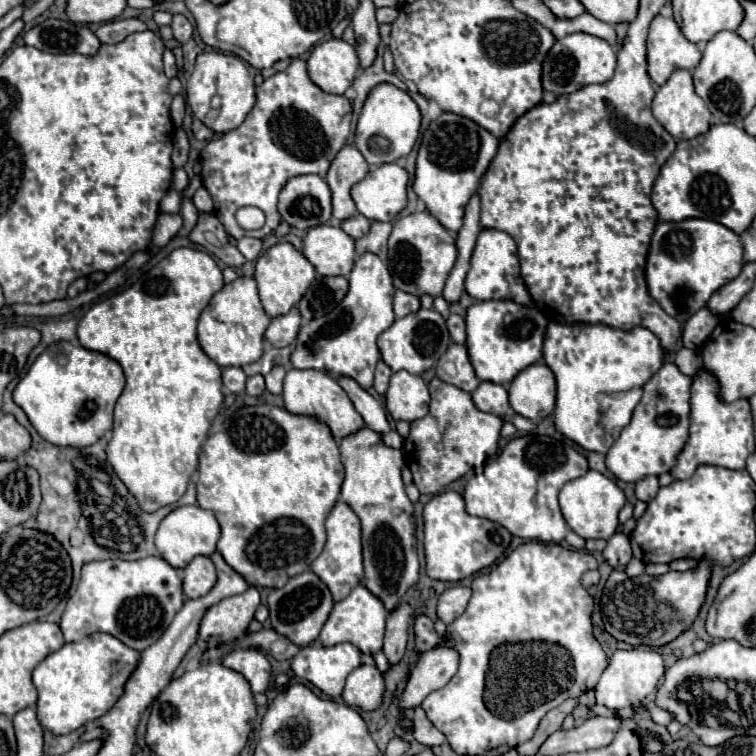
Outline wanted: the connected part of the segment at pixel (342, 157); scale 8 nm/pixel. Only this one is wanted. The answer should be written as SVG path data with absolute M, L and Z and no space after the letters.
M346 144L336 158L332 160L324 180L330 186L332 192L332 216L334 220L346 220L350 216L356 216L358 210L350 198L350 188L360 182L368 172L368 164L362 158L362 154Z

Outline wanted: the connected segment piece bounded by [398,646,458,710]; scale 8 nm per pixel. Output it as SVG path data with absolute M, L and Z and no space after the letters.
M438 646L430 652L424 652L416 666L412 668L406 688L398 698L398 708L408 710L422 704L422 700L448 684L448 680L458 670L458 654L452 648Z

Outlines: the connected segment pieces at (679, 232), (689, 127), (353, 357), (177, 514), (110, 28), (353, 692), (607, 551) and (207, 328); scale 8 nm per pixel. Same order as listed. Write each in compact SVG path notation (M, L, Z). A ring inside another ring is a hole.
M704 218L658 222L650 240L646 282L650 296L680 324L704 308L710 296L734 280L744 266L742 244L736 232Z
M676 70L668 78L668 82L658 88L654 102L652 102L652 112L654 112L654 118L678 140L696 138L704 134L712 124L712 114L708 112L708 106L704 104L704 100L696 96L694 86L692 86L692 76L688 70Z
M364 252L354 262L348 282L350 282L350 288L344 300L332 312L328 312L328 316L314 318L302 324L298 338L292 344L294 350L290 354L290 366L300 370L304 368L322 370L334 378L348 376L356 380L360 388L368 390L372 386L374 368L380 360L376 338L396 318L392 312L394 286L386 264L372 252Z
M180 506L160 522L160 528L156 532L156 548L170 566L182 570L194 556L210 556L216 550L218 538L220 526L210 510L202 510L200 506Z
M128 18L128 20L112 20L112 22L106 22L102 24L98 30L96 30L96 36L100 42L104 44L116 44L120 40L124 40L128 34L132 32L142 32L146 30L146 24L138 18Z
M358 666L346 678L342 698L352 708L376 710L384 692L384 676L376 666Z
M616 532L610 540L608 546L602 552L604 560L612 566L612 568L622 568L630 562L632 558L632 550L630 550L630 540L628 536L624 536L622 532Z
M236 278L226 284L220 292L212 296L208 306L202 310L198 318L198 342L202 350L218 364L218 366L244 366L256 362L262 356L264 330L270 324L270 318L262 310L258 300L258 288L254 278Z

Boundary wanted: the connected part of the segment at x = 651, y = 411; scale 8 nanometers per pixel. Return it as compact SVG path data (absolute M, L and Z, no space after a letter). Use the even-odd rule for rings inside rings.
M664 362L662 368L644 384L644 394L634 408L630 424L606 454L606 466L618 480L638 482L646 476L660 476L672 470L680 448L688 442L690 386L692 378L684 376L672 362Z

